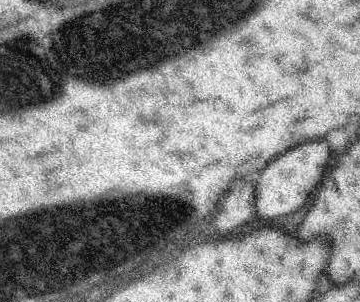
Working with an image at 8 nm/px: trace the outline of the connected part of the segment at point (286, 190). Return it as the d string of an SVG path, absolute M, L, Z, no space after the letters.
M307 139L291 151L279 155L263 173L259 183L259 215L267 221L275 221L285 215L293 215L303 209L311 193L317 189L331 159L331 147L327 139Z

